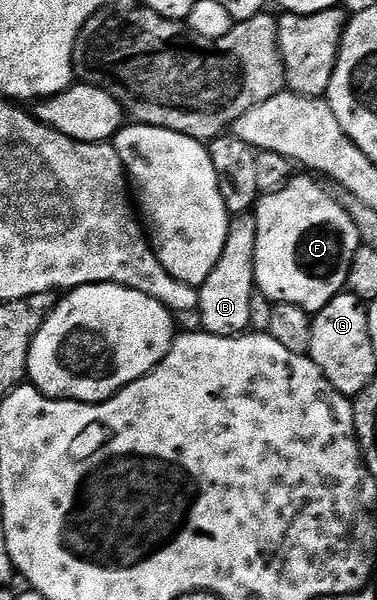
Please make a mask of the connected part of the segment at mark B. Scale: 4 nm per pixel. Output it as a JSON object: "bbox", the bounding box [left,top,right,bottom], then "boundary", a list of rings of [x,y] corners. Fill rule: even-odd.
{"bbox":[199,214,257,337],"boundary":[[[254,214],[232,215],[229,233],[225,237],[225,249],[213,265],[213,273],[205,277],[199,288],[199,310],[202,330],[210,335],[229,337],[242,335],[251,326],[251,302],[257,294],[255,285],[255,254],[257,253],[257,221]]]}

